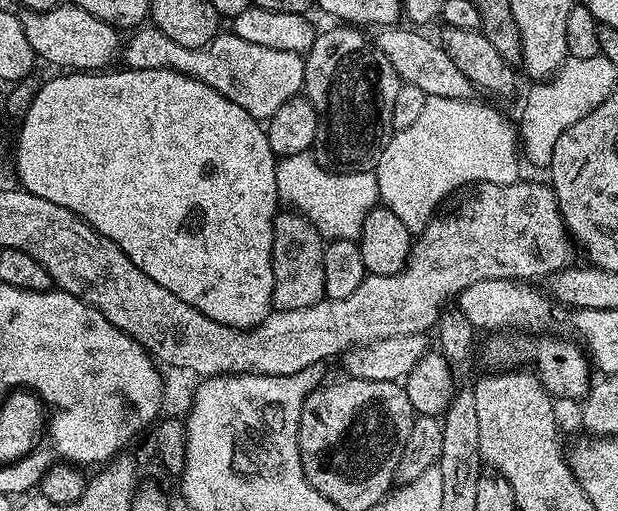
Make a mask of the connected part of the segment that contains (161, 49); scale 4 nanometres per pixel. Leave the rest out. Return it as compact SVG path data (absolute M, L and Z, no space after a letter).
M154 25L140 26L130 37L121 51L126 68L171 69L185 74L196 81L207 83L260 121L268 120L287 99L298 96L304 88L305 62L300 54L249 43L231 31L220 32L203 48L182 47Z

